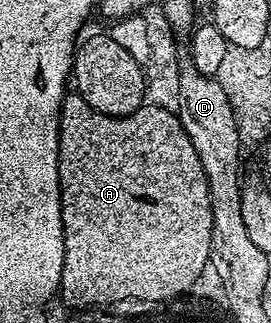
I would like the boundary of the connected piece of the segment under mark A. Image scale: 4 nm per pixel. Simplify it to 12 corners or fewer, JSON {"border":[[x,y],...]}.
{"border":[[175,112],[58,114],[66,299],[159,305],[210,262]]}

